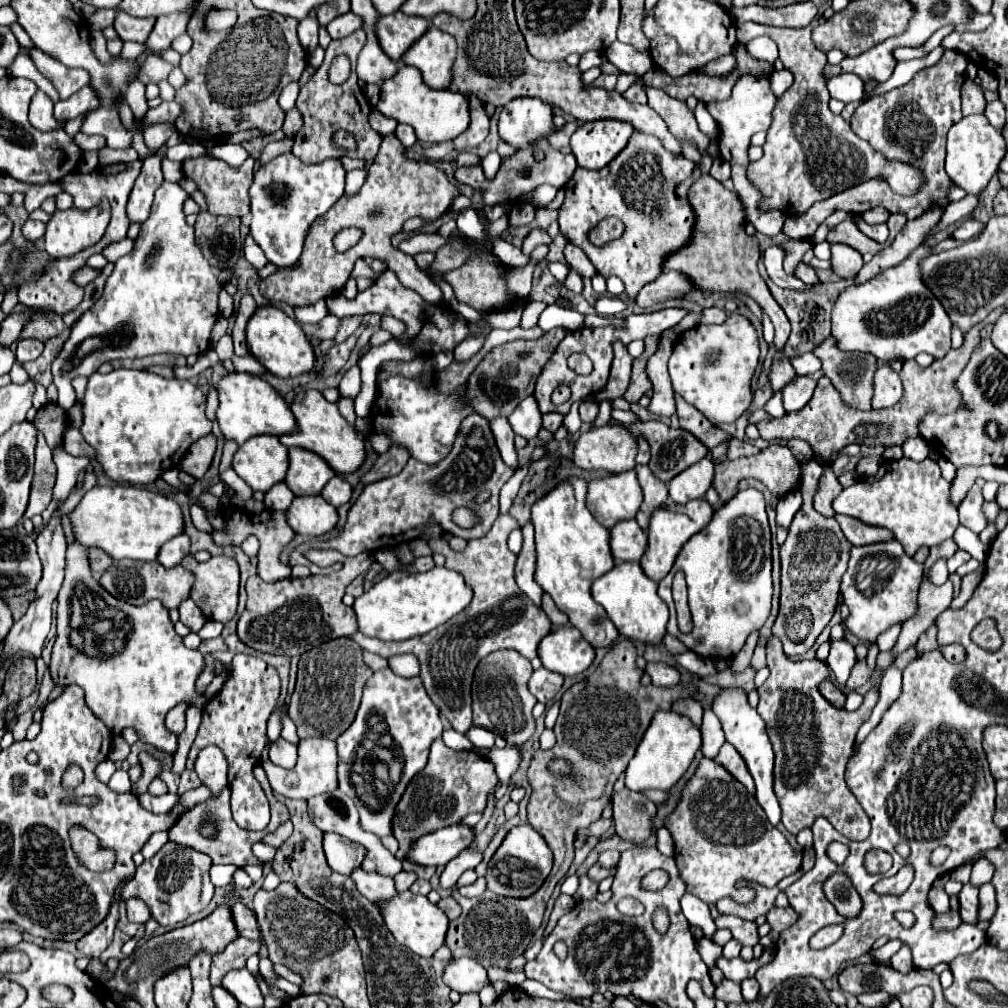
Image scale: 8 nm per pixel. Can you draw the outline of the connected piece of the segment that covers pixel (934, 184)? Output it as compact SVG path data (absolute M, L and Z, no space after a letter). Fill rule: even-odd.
M947 50L943 54L943 60L931 68L919 70L913 80L901 88L895 88L887 94L873 96L855 110L851 118L853 132L867 140L875 150L885 154L885 158L891 160L905 160L913 162L915 166L923 166L927 172L927 186L921 190L921 194L915 194L913 198L903 198L891 192L887 182L863 182L859 186L847 188L845 192L839 192L827 200L815 202L807 212L787 216L783 224L783 234L793 240L805 240L811 238L817 230L817 226L831 216L835 210L845 210L849 214L862 214L871 206L883 206L891 214L903 214L909 220L919 218L925 212L933 208L945 208L949 204L949 186L953 184L947 176L943 164L945 164L945 138L949 128L963 118L961 114L961 96L959 90L965 82L965 68L969 60L965 54L957 50Z

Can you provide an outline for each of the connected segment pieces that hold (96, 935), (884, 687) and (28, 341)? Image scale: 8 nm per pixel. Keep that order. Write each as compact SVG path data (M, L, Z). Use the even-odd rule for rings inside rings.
M115 898L115 904L109 910L109 918L105 918L105 922L101 922L101 926L97 926L97 930L91 930L85 938L81 938L77 942L79 952L89 956L91 960L97 958L109 946L109 942L113 940L113 930L115 930L115 924L119 920L117 902L119 902L119 898Z
M889 668L885 672L883 682L881 682L881 688L879 688L879 702L877 702L871 718L857 732L857 740L855 740L857 744L861 744L867 738L867 734L881 722L881 718L887 712L889 704L895 702L899 698L899 694L901 694L901 672L897 668Z
M25 338L25 340L19 340L19 342L17 342L15 358L17 358L19 364L25 364L25 362L31 362L31 360L37 360L42 351L43 342L33 340L33 338Z

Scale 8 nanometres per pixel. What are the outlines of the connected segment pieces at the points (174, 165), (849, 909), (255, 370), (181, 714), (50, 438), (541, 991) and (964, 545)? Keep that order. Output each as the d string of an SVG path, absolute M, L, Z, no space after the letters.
M163 160L163 176L165 180L171 180L171 182L179 182L183 178L181 174L181 164L179 162L171 162L171 160Z
M833 874L825 882L825 896L847 918L853 916L853 914L859 914L859 910L861 910L861 898L855 892L849 878L845 878L845 874Z
M233 356L233 366L237 372L249 372L249 374L261 374L265 372L265 368L253 358L253 356Z
M181 702L177 704L173 710L169 710L169 714L166 716L165 722L169 726L169 730L173 730L175 734L181 734L183 728L185 728L185 712L187 712L187 702Z
M47 404L47 406L43 406L43 408L37 412L33 424L43 432L49 448L61 444L63 432L65 432L65 428L69 426L67 414L65 414L57 404Z
M525 980L519 988L525 990L527 994L531 994L531 996L545 996L545 998L551 998L551 1000L557 1000L557 998L569 998L569 996L557 994L557 992L549 990L547 986L543 986L543 984L539 984L539 982L533 982L533 980Z
M959 526L959 528L955 530L955 534L953 534L953 540L955 540L955 544L957 544L961 550L969 552L975 560L985 562L985 558L987 558L987 546L979 540L979 536L977 536L975 532L971 532L971 530L965 528L965 526Z

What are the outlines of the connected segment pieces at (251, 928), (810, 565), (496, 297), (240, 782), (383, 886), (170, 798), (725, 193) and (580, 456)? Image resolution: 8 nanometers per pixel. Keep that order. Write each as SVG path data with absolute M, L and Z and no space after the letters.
M241 900L235 902L231 910L233 910L233 920L237 922L237 928L239 928L239 936L249 940L259 940L259 924L257 924L255 912Z
M817 460L803 464L805 478L799 488L803 506L795 514L789 536L781 546L781 608L773 624L773 634L783 642L787 656L803 656L829 624L835 608L841 578L847 570L849 552L853 544L843 536L835 518L825 518L813 508L813 496L819 490L819 480L825 468Z
M493 254L473 256L461 268L445 274L459 302L475 310L501 310L507 300L503 266Z
M237 654L231 662L231 674L225 682L225 686L221 688L219 694L215 694L203 708L203 720L201 720L201 726L199 726L199 732L197 732L197 738L191 746L191 752L189 752L189 758L187 758L187 768L193 770L195 768L195 760L197 760L197 754L209 746L209 744L215 744L223 750L225 758L227 758L227 764L229 764L229 788L231 788L231 810L233 810L233 820L241 826L241 828L247 828L247 830L263 830L267 824L269 824L269 802L263 794L263 788L261 784L255 780L253 776L253 768L259 764L261 760L261 752L269 746L269 738L265 734L265 724L267 724L267 718L269 714L273 712L273 708L277 706L277 698L279 698L279 674L275 668L271 668L269 664L265 664L263 660L255 658L255 656L245 656L245 654Z
M361 868L355 870L355 872L351 874L351 878L355 880L357 890L359 890L365 898L369 898L371 902L375 902L375 904L389 902L389 900L397 894L391 878L381 878L379 874L367 874L367 872L363 872Z
M143 794L143 796L139 796L139 802L143 804L143 808L157 812L157 814L167 814L177 804L177 800L179 800L177 794L165 794L165 796Z
M703 174L701 178L695 180L687 198L693 204L693 210L697 214L697 230L693 232L693 240L685 250L679 250L679 254L671 254L669 260L665 260L665 268L679 270L679 272L687 274L699 290L743 292L761 306L761 310L771 318L775 328L773 344L777 348L777 354L773 370L771 370L771 384L773 384L773 390L781 390L785 384L789 384L791 378L796 376L789 359L781 354L781 350L789 338L789 332L791 332L791 322L785 316L785 312L781 310L781 306L777 306L765 280L759 276L759 270L757 270L759 242L755 236L749 236L745 232L743 204L737 198L737 194L723 188L709 174Z
M601 426L583 432L573 450L573 464L587 472L619 474L635 468L637 442L621 426Z

